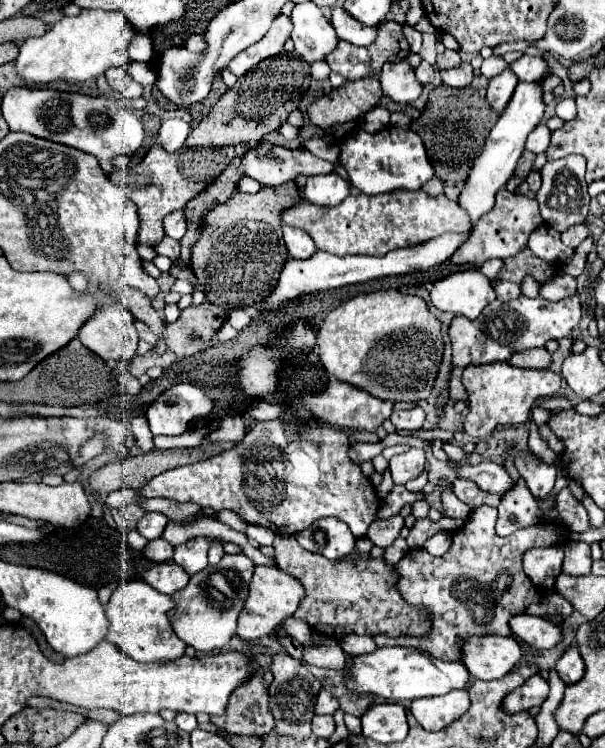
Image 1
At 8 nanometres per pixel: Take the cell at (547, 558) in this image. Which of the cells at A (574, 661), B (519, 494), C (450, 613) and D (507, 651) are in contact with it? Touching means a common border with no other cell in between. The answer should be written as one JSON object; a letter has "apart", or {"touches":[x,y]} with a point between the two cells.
{"A":"apart","B":"apart","C":{"touches":[523,567]},"D":"apart"}

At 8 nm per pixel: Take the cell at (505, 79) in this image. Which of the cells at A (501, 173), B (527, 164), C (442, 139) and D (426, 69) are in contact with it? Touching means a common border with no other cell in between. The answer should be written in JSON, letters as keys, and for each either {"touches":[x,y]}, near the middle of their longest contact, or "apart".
{"A":{"touches":[509,99]},"B":"apart","C":{"touches":[488,102]},"D":"apart"}

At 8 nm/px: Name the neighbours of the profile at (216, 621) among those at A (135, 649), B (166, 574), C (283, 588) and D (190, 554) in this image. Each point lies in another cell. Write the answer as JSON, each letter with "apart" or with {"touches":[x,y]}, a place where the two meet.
{"A":{"touches":[171,625]},"B":{"touches":[183,587]},"C":{"touches":[245,601]},"D":{"touches":[200,570]}}

